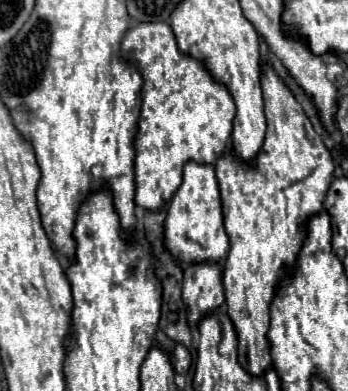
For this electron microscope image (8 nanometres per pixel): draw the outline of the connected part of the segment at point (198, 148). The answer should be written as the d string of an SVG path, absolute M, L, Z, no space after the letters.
M139 23L131 27L123 37L121 55L137 65L143 79L141 119L135 137L135 205L153 211L173 197L187 161L215 165L215 159L227 151L235 103L225 85L215 83L197 59L177 49L169 23Z

